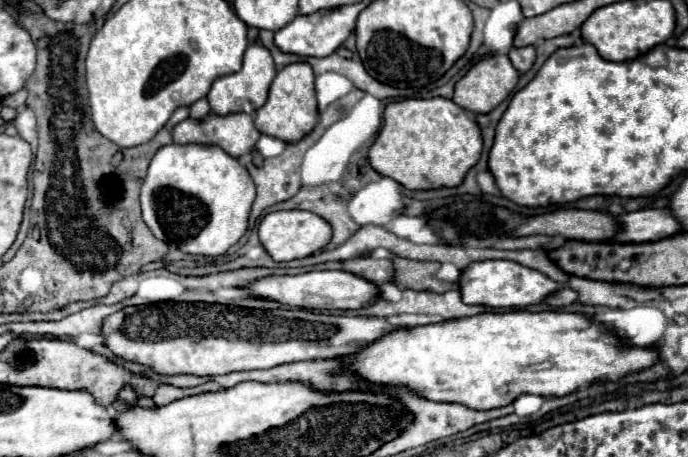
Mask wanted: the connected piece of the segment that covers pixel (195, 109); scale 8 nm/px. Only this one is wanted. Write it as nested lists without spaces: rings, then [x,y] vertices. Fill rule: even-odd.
[[[205,98],[197,100],[197,102],[189,108],[189,116],[191,116],[193,120],[201,120],[201,118],[205,118],[207,114],[209,114],[209,104],[207,104]]]

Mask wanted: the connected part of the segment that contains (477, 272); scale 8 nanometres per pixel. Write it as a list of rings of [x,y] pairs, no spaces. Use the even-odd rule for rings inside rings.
[[[485,260],[475,262],[471,268],[465,268],[459,278],[459,288],[465,304],[481,304],[489,308],[525,308],[531,304],[543,302],[549,294],[557,292],[561,284],[535,272],[531,268],[523,268],[521,264],[509,260]]]

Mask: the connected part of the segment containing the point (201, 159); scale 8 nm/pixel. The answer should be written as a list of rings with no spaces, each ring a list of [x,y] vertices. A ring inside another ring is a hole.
[[[167,144],[157,150],[149,164],[149,172],[141,187],[141,212],[153,236],[185,254],[221,256],[247,232],[251,204],[255,200],[255,184],[237,158],[227,156],[221,148],[201,144]]]

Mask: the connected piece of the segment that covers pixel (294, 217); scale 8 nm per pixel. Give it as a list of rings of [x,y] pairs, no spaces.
[[[279,210],[267,214],[259,224],[259,240],[275,262],[289,262],[295,258],[307,258],[331,242],[331,224],[313,212],[303,210]]]

